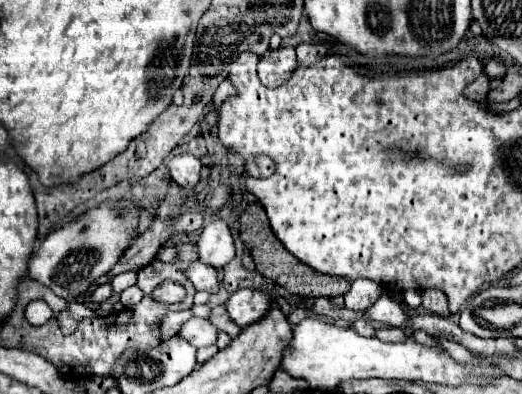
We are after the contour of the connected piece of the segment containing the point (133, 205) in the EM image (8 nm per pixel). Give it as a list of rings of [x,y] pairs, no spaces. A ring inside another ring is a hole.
[[[109,197],[101,201],[97,207],[85,211],[81,217],[51,231],[47,239],[41,243],[39,251],[31,255],[29,277],[35,281],[41,281],[47,287],[53,287],[53,291],[69,303],[67,309],[58,315],[58,322],[63,333],[73,333],[79,321],[86,317],[99,317],[84,303],[78,303],[77,297],[85,293],[91,287],[91,283],[95,283],[99,277],[107,275],[111,267],[119,261],[119,257],[139,237],[137,233],[139,211],[141,211],[141,201],[137,197]],[[119,207],[125,209],[123,215],[117,213]]]

